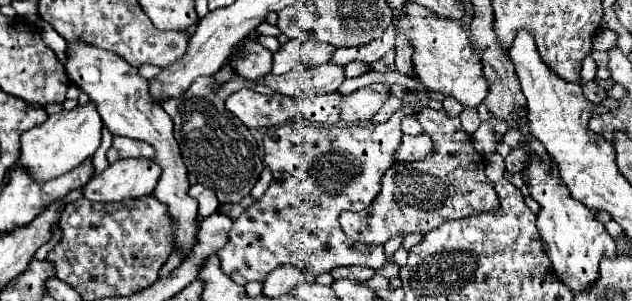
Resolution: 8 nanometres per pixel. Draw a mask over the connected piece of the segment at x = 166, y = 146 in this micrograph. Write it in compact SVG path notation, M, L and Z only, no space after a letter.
M69 43L67 55L67 75L69 79L89 95L91 101L97 103L97 111L103 119L103 125L111 131L111 135L121 135L129 139L139 139L149 143L155 149L153 161L161 167L159 183L153 191L153 197L159 199L169 209L169 217L173 219L173 249L191 255L197 245L197 201L187 195L189 177L187 167L183 165L179 145L173 137L173 121L163 111L159 103L153 103L149 95L147 79L137 75L137 69L129 67L119 55L109 55L97 47L85 47L85 43Z

